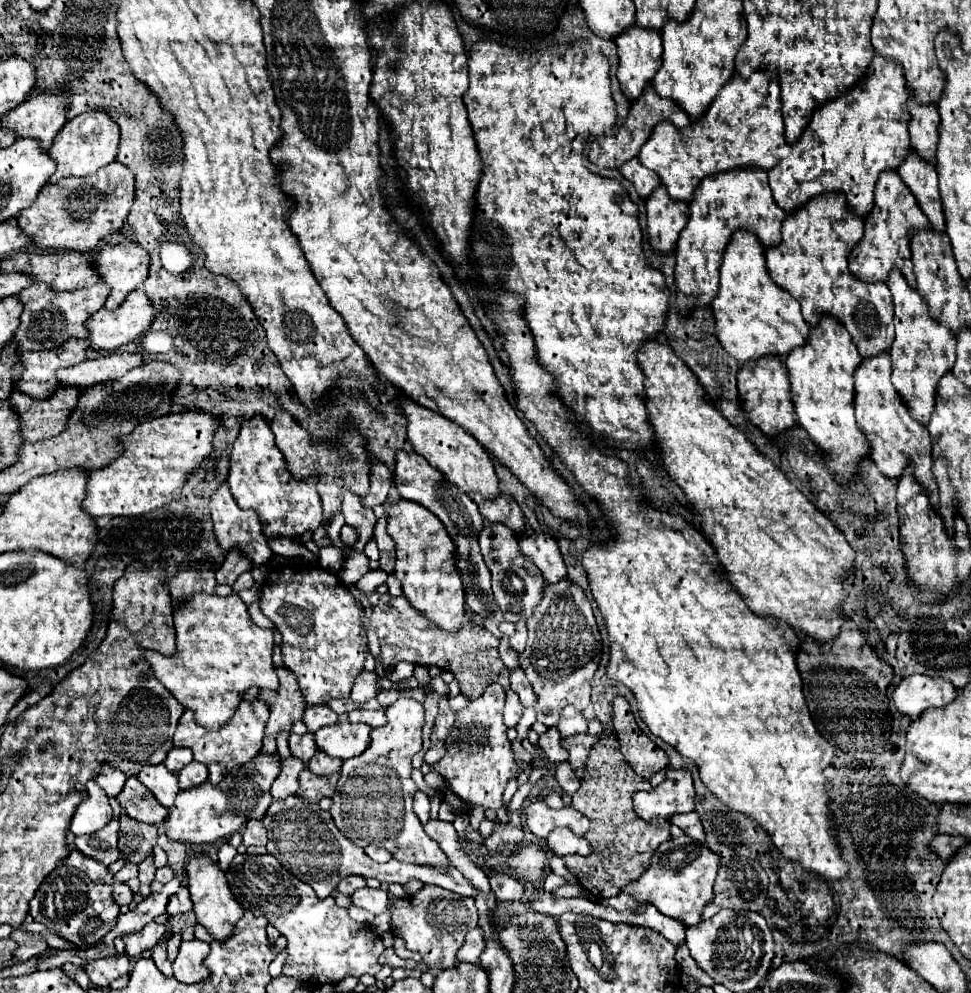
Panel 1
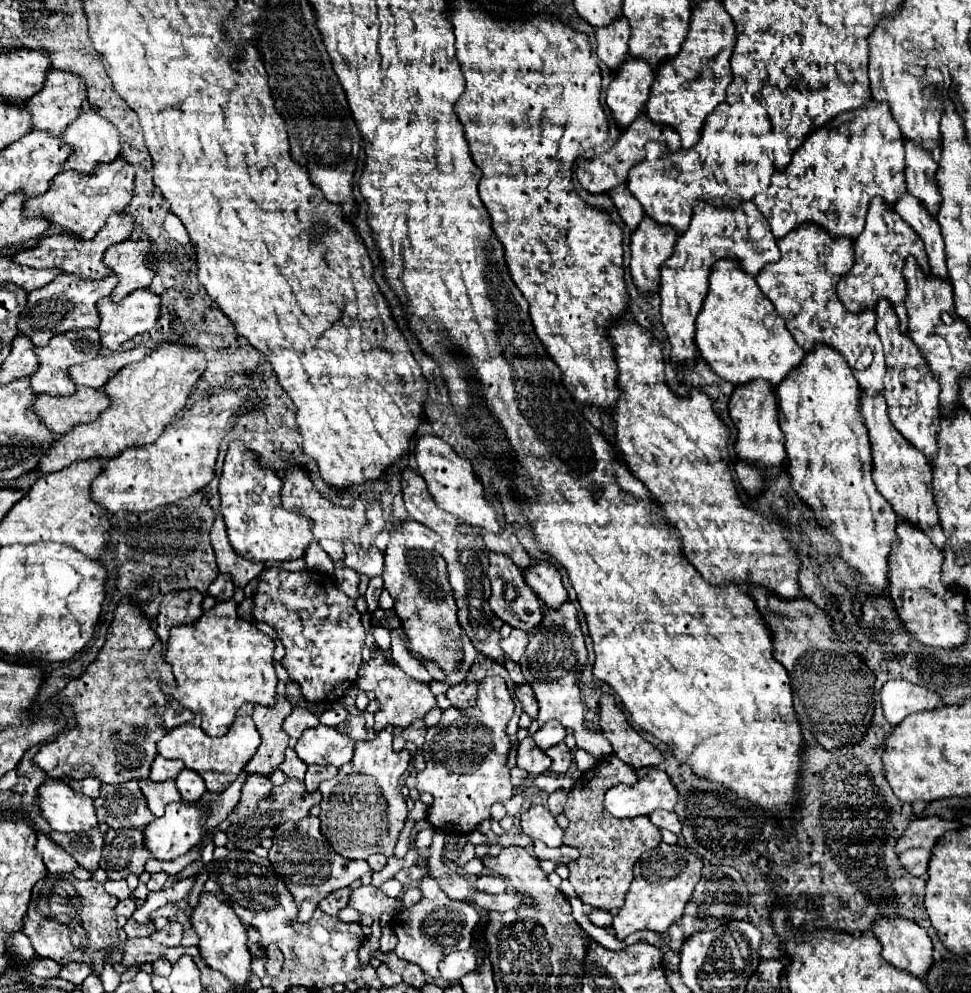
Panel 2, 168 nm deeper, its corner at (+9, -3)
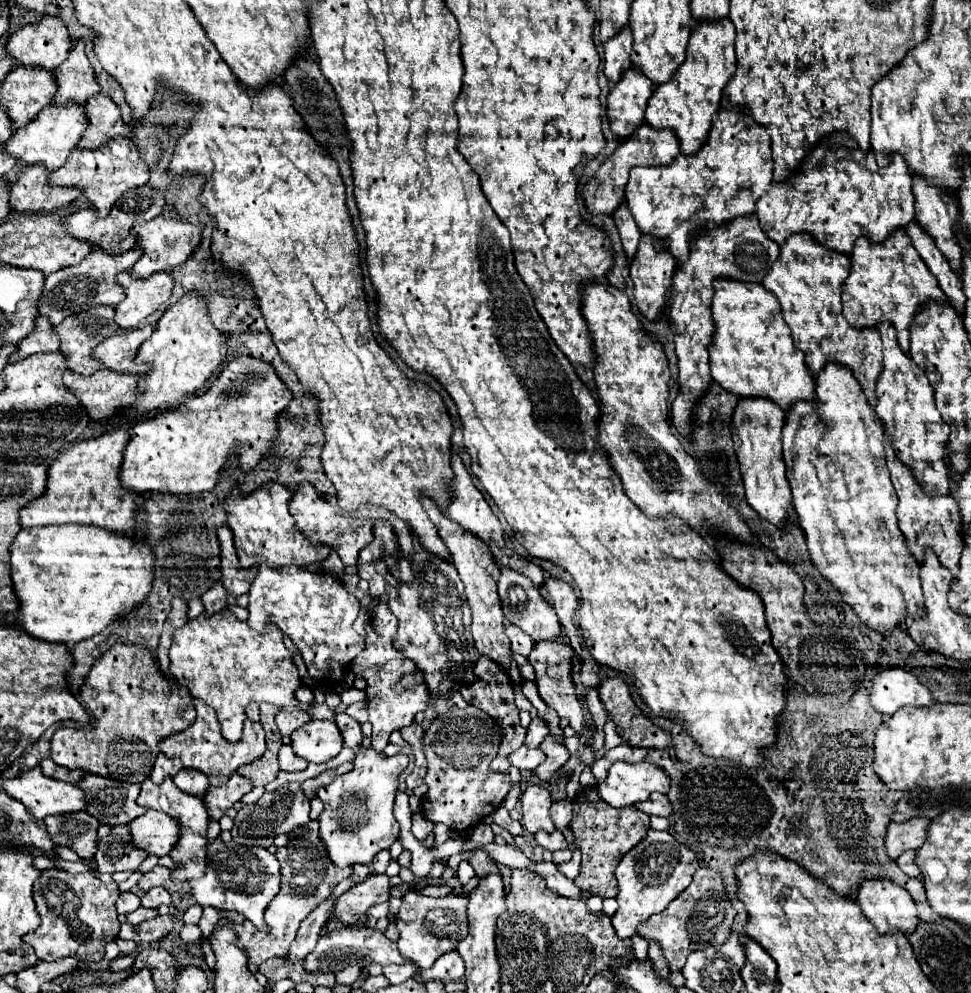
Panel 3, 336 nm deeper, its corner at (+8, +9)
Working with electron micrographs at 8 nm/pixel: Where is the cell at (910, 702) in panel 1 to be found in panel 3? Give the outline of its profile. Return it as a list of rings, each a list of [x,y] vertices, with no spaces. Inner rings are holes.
[[[886,669],[874,677],[870,705],[884,715],[892,715],[904,705],[924,707],[932,701],[930,689],[904,669]]]

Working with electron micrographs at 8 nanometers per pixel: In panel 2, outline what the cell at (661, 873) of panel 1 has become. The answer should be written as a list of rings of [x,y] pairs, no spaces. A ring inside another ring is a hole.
[[[659,843],[659,847],[643,853],[633,867],[635,879],[629,885],[625,905],[613,917],[615,937],[623,941],[627,935],[639,929],[651,929],[657,933],[669,929],[669,925],[681,917],[687,901],[691,899],[691,893],[701,877],[701,867],[701,859],[681,845]]]

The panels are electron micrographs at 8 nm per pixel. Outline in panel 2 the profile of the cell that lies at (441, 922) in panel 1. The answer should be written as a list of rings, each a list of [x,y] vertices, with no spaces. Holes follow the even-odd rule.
[[[429,877],[423,879],[421,891],[423,891],[423,899],[417,905],[399,911],[393,917],[391,927],[393,927],[395,935],[399,937],[399,943],[395,947],[395,955],[399,959],[405,959],[409,963],[419,965],[423,969],[423,973],[427,973],[429,977],[439,977],[439,969],[437,969],[439,961],[445,959],[453,951],[463,951],[463,949],[471,947],[473,929],[481,917],[473,905],[449,899],[439,889],[439,885]]]

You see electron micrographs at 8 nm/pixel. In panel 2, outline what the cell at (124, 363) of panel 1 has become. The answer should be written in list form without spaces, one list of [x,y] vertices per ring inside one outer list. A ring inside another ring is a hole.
[[[131,349],[131,351],[123,351],[123,353],[109,353],[109,355],[101,355],[95,357],[93,361],[81,363],[81,365],[73,365],[71,367],[71,377],[77,385],[85,385],[85,387],[103,387],[115,373],[119,373],[119,369],[131,361],[139,359],[139,349]]]

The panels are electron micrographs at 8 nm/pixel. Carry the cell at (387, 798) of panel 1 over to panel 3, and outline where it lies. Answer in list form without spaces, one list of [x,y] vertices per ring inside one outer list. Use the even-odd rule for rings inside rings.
[[[362,747],[356,753],[354,769],[350,773],[338,775],[330,785],[318,789],[318,797],[324,803],[324,811],[320,813],[320,837],[330,853],[330,859],[338,867],[348,867],[348,865],[356,865],[356,863],[368,865],[378,851],[388,849],[398,839],[398,823],[394,819],[392,809],[394,809],[396,791],[398,791],[398,775],[402,773],[402,769],[406,765],[408,765],[408,755],[404,755],[404,753],[388,757],[384,753],[374,751],[372,747]]]

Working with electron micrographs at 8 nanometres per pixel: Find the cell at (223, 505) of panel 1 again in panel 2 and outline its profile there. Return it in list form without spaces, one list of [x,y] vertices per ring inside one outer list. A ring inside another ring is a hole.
[[[221,515],[215,517],[213,529],[211,529],[211,545],[217,555],[219,573],[229,575],[233,579],[233,583],[241,589],[247,583],[251,583],[265,569],[265,565],[245,561],[243,557],[237,557],[237,553],[233,553],[233,547],[229,545],[229,539],[225,533],[225,523],[221,521]]]

